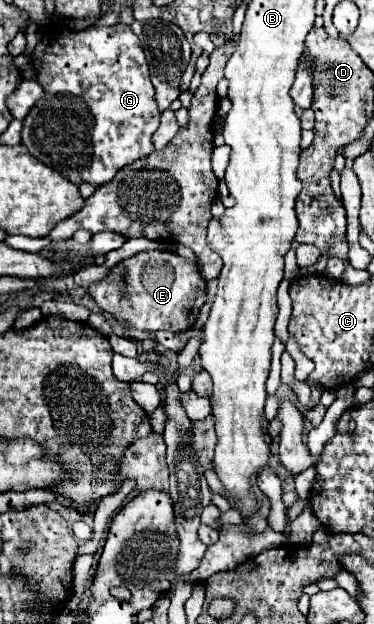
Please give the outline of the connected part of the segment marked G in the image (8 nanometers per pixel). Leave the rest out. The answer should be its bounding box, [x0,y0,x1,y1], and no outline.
[22,23,160,185]

